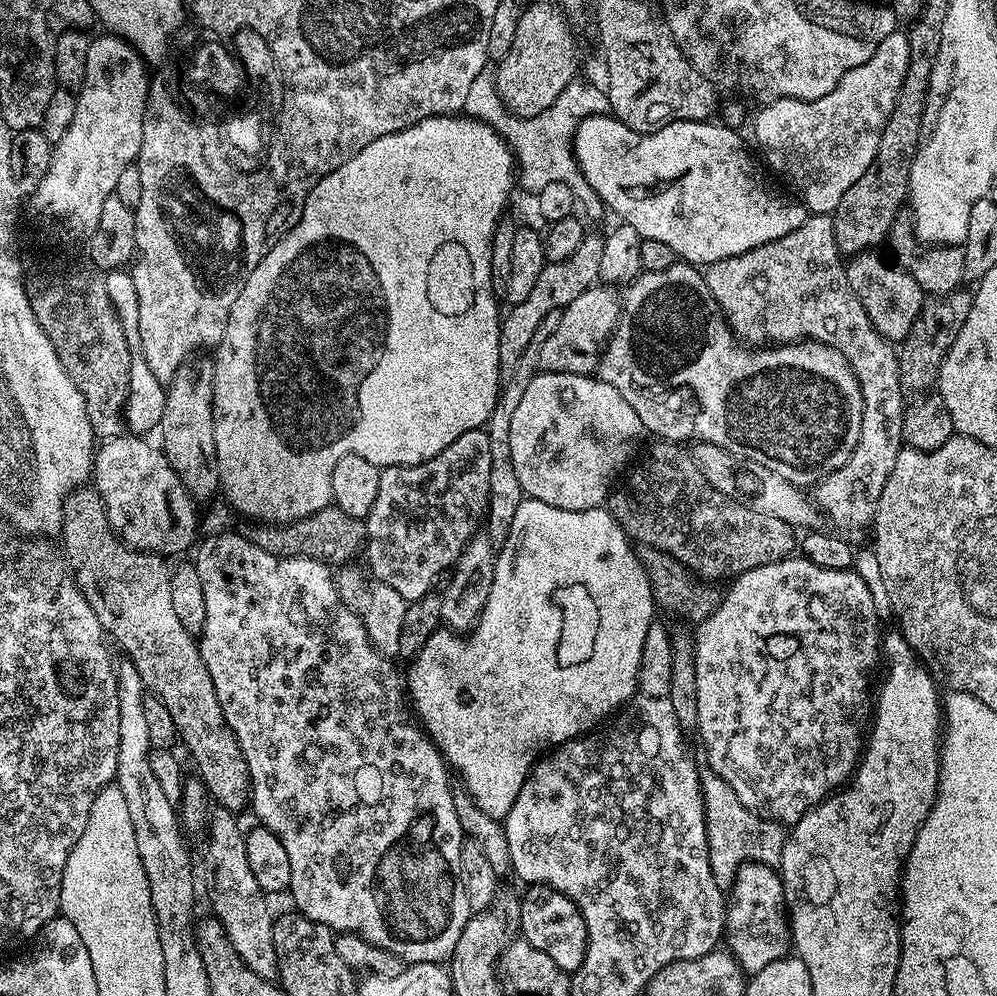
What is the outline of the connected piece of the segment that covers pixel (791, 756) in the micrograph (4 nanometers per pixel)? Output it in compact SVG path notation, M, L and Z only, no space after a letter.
M785 558L746 570L727 585L721 595L719 606L694 628L694 667L697 671L698 698L698 737L704 743L704 752L708 755L707 767L718 774L738 794L742 806L754 814L778 824L791 826L796 824L811 808L828 799L841 786L847 785L856 771L866 743L866 733L874 715L874 680L872 671L876 663L882 660L882 618L874 610L874 598L866 590L866 582L852 568L819 568L809 558Z

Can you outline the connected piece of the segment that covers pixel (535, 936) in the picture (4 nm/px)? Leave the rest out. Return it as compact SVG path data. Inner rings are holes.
M533 884L525 887L520 896L519 935L534 950L542 950L564 972L575 974L582 966L588 935L586 922L580 913L580 907L566 894L554 890L549 884Z

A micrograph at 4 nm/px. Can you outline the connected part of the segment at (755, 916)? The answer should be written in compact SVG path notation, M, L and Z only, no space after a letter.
M742 864L730 889L725 911L725 943L745 973L751 974L778 962L792 948L792 925L784 903L784 884L775 867Z

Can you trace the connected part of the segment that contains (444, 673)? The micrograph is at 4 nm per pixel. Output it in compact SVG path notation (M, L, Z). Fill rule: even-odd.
M525 498L514 514L514 523L510 526L506 542L499 549L496 557L496 586L490 590L490 598L476 627L469 636L457 634L451 628L437 628L434 634L430 634L426 646L422 646L420 653L409 663L412 665L409 666L408 672L406 668L406 695L415 719L435 742L436 748L444 757L444 763L455 775L456 772L460 775L459 783L468 789L476 805L490 818L503 821L504 817L510 814L514 798L518 798L518 790L522 790L522 786L528 781L532 774L532 765L541 753L567 744L568 741L603 725L609 717L619 713L620 709L637 695L636 679L638 666L642 662L642 646L646 646L646 630L650 630L655 617L652 615L657 615L658 609L644 564L640 561L637 549L632 547L633 541L620 522L612 517L607 507L566 510L547 505L546 502Z

